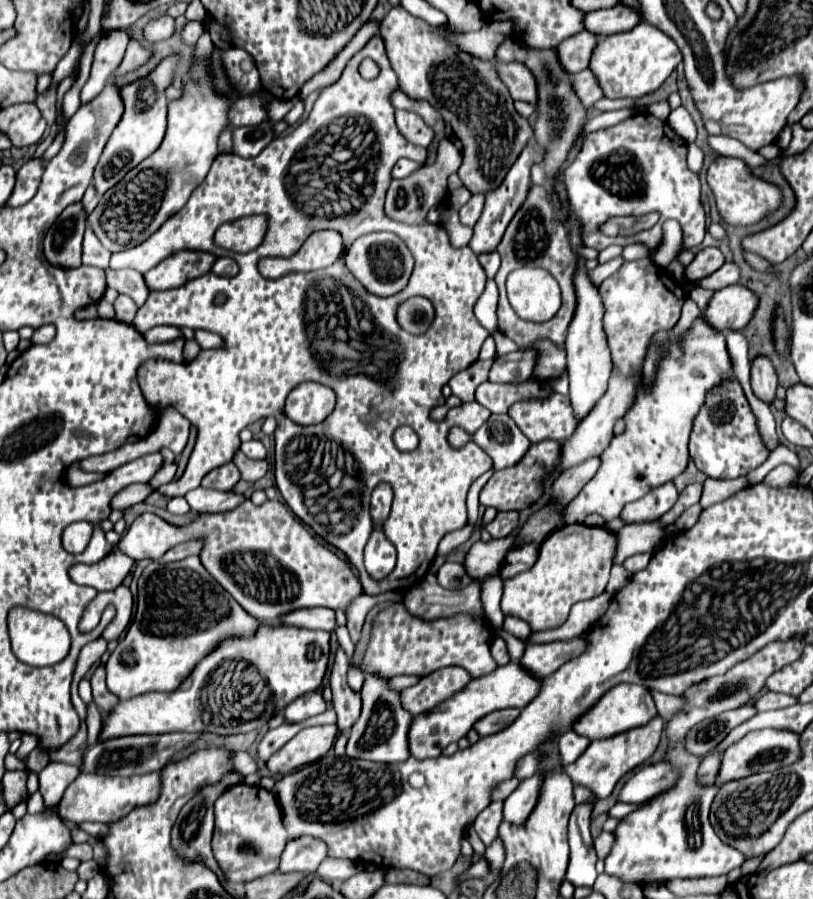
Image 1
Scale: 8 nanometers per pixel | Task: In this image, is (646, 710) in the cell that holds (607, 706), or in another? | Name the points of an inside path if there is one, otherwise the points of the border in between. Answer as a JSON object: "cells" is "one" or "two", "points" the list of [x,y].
{"cells":"one","points":[[615,714]]}

